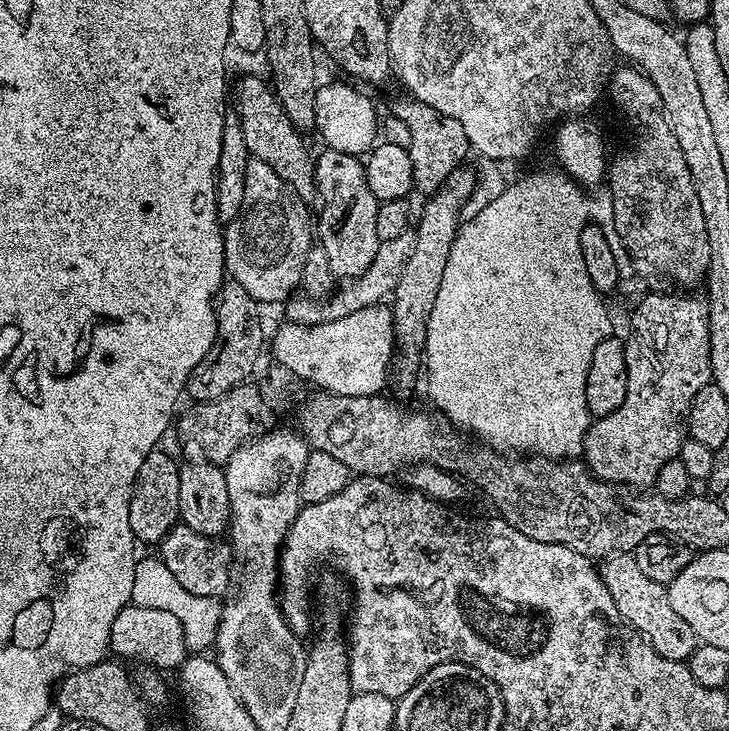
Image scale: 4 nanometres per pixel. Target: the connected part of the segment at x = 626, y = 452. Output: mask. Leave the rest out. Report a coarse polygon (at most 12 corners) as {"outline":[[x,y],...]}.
{"outline":[[653,292],[624,340],[622,406],[592,475],[655,485],[712,380],[708,301]]}

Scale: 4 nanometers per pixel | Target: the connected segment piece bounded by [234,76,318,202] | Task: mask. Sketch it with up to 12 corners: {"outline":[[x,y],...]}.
{"outline":[[242,77],[234,111],[249,157],[301,200],[318,193],[313,153],[269,81]]}

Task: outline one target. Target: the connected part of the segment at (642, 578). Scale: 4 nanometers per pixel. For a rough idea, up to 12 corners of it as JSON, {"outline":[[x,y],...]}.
{"outline":[[635,555],[598,571],[624,621],[686,662],[700,645]]}

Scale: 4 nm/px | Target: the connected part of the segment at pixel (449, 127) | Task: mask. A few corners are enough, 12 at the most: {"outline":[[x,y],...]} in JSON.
{"outline":[[403,98],[412,187],[436,193],[470,156],[462,122]]}

